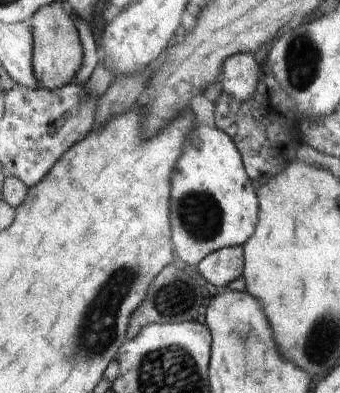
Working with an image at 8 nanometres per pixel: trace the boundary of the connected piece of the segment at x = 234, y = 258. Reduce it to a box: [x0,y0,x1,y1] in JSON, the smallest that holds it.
[194,246,244,288]

